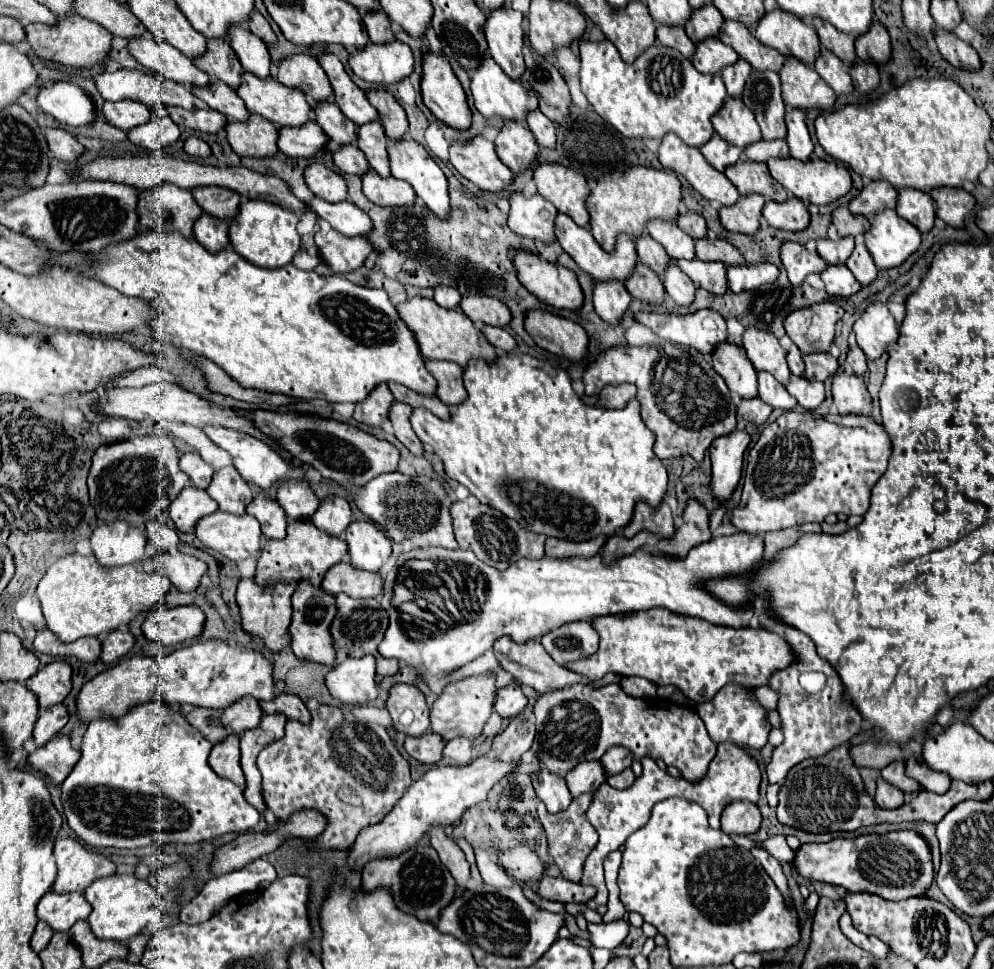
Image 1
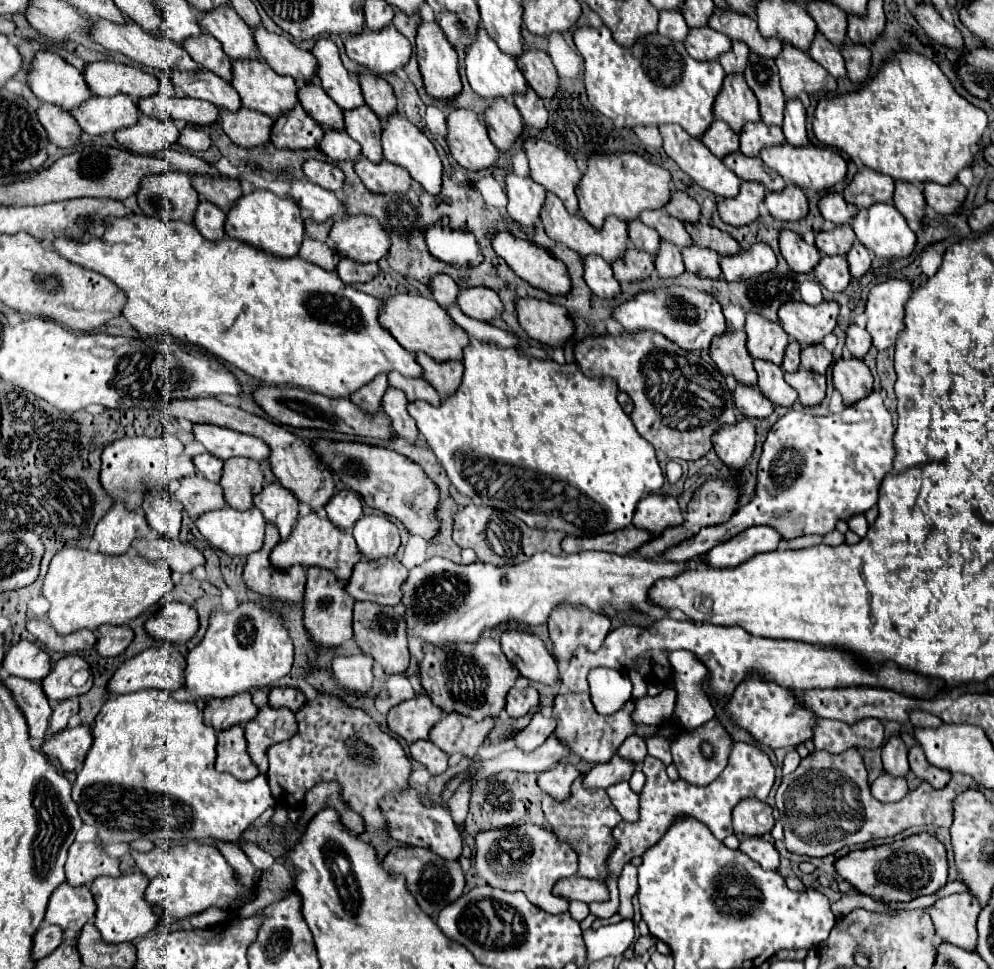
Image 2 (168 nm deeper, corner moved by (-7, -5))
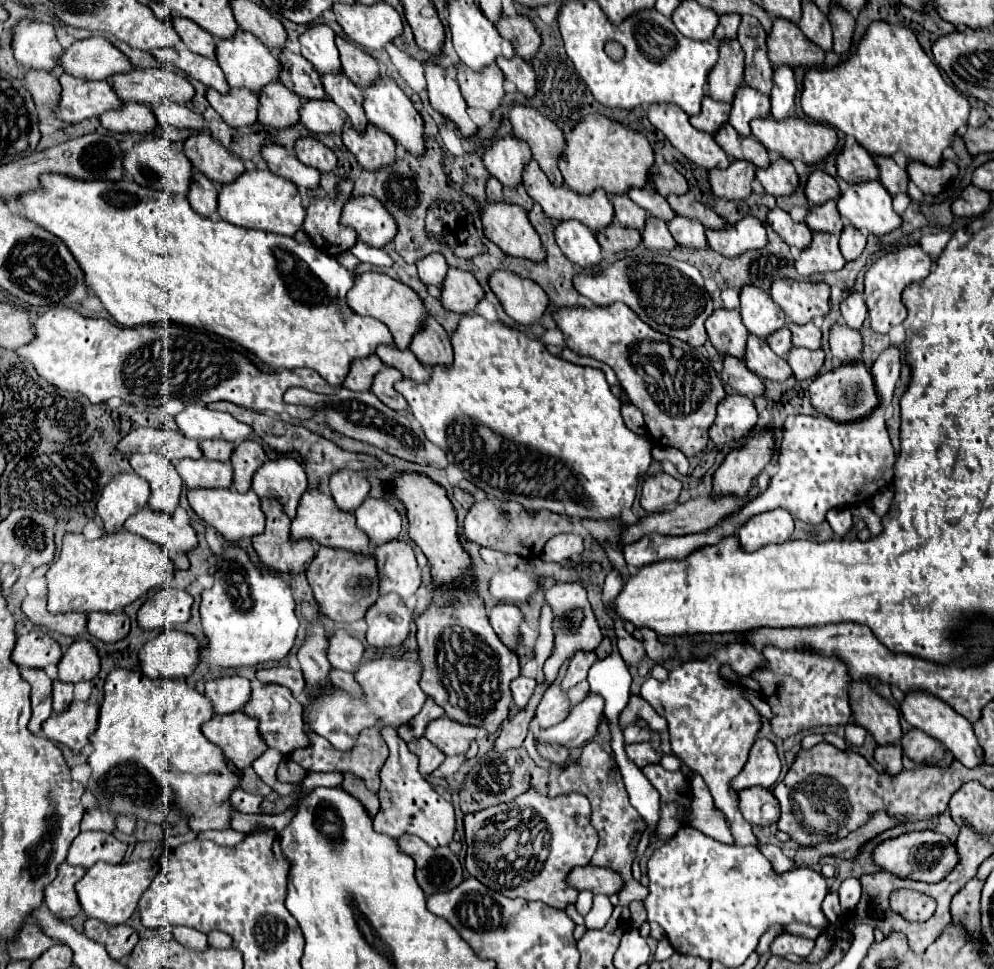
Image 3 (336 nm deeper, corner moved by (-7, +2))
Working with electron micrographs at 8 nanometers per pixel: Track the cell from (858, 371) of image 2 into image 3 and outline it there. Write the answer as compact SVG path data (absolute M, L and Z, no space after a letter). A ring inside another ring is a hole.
M833 325L829 335L829 345L835 361L839 365L857 365L863 355L863 341L859 331L849 329L847 325Z

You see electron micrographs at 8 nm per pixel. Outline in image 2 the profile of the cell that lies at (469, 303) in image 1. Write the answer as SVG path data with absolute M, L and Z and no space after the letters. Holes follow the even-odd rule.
M485 286L461 290L457 296L457 306L461 308L463 314L475 320L491 320L495 316L501 316L503 312L503 304L499 296Z

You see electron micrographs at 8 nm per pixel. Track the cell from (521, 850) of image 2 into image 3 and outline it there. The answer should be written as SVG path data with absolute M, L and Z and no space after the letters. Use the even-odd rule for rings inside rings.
M529 789L515 801L465 815L465 867L475 879L505 897L525 897L565 909L577 899L577 891L565 883L567 873L577 865L587 865L597 847L597 831L591 827L589 815L589 801L581 793L549 799L535 789Z

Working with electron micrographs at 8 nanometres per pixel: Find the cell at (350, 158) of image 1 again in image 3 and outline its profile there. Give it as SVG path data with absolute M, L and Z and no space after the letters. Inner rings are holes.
M331 99L325 101L303 101L301 123L317 135L343 133L347 125L347 115Z

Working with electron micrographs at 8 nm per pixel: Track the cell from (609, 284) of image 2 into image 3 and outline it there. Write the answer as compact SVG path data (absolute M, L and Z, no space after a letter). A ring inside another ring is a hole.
M579 221L555 223L555 239L569 261L581 269L593 269L603 261L595 235L591 235L591 231Z

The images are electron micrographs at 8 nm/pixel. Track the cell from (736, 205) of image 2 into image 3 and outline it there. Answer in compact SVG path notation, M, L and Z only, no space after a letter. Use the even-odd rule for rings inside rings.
M731 159L729 169L711 169L709 183L713 195L727 201L743 201L751 195L751 183L755 179L757 167L749 161Z

